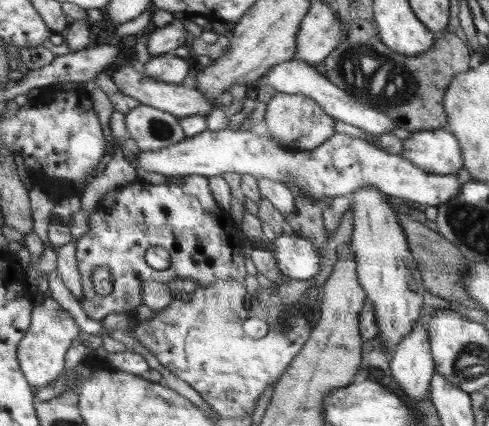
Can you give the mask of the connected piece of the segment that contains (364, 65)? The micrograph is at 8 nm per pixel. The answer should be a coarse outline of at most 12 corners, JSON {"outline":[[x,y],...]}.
{"outline":[[370,20],[325,76],[410,133],[448,125],[446,90],[470,49],[442,33],[400,55]]}

